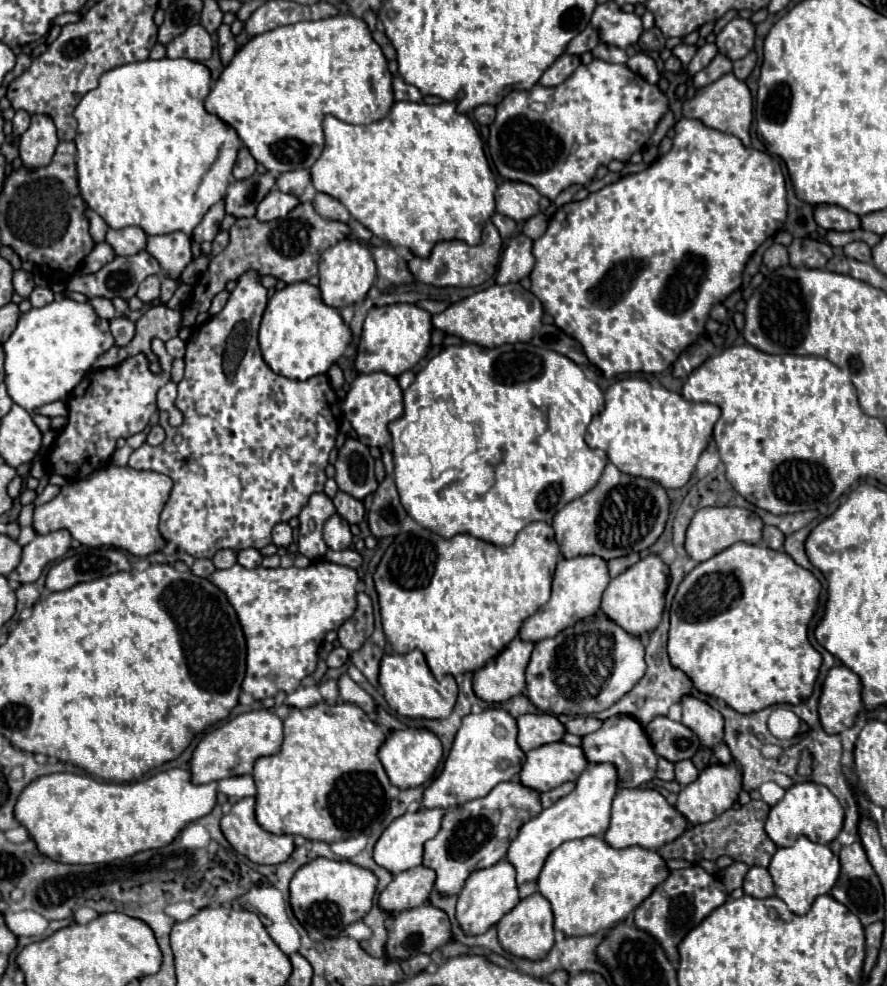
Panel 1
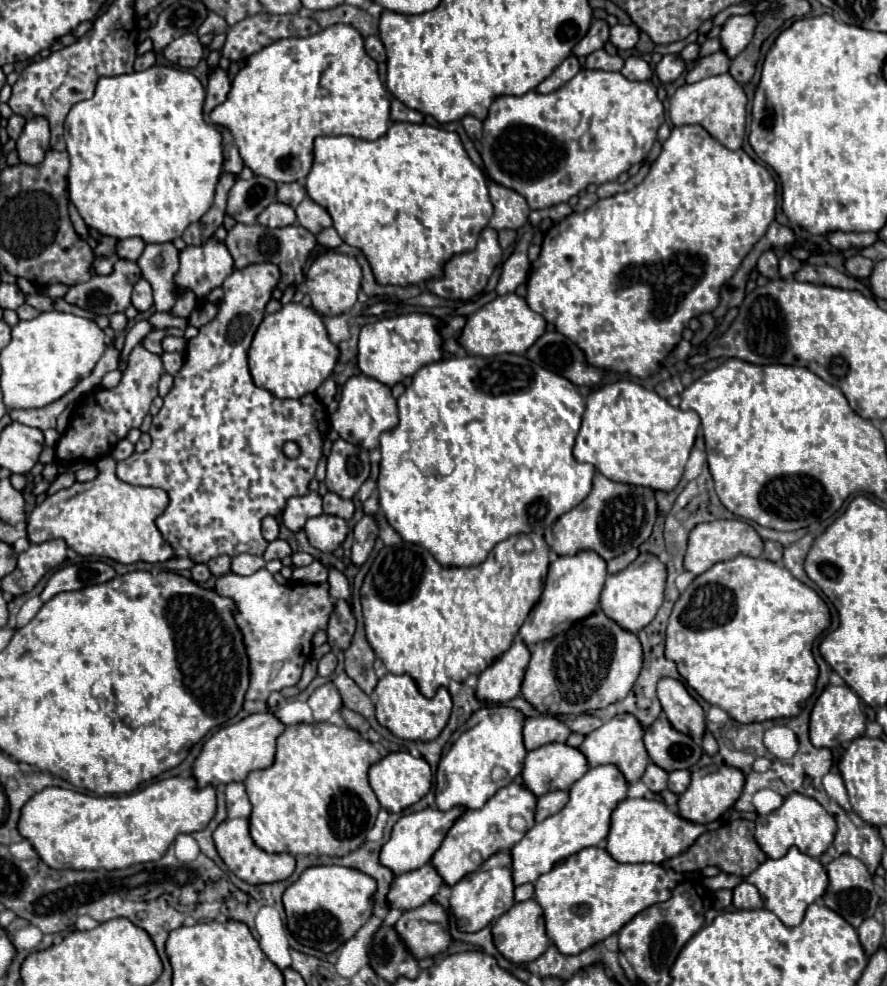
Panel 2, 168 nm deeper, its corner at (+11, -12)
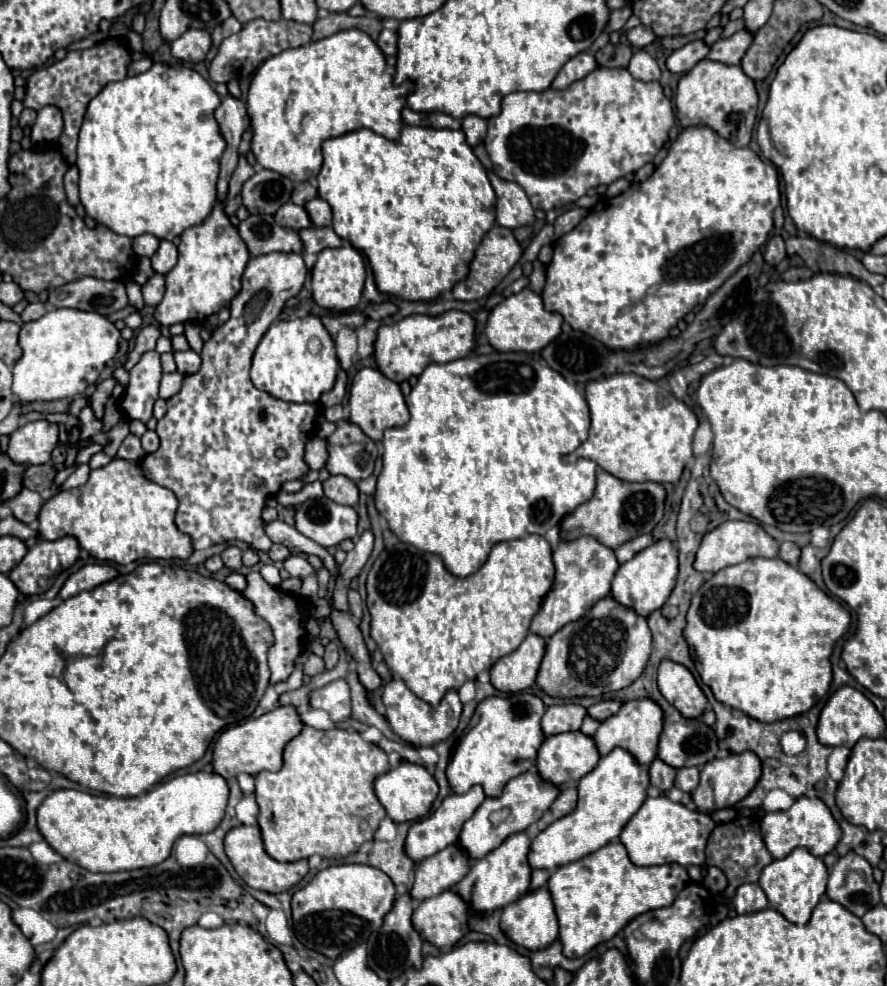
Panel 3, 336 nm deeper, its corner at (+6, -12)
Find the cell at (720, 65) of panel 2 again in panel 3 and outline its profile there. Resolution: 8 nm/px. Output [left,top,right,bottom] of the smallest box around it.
[707,30,753,64]

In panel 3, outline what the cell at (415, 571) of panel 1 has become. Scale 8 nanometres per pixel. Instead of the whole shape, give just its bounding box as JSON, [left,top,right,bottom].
[367,534,553,704]

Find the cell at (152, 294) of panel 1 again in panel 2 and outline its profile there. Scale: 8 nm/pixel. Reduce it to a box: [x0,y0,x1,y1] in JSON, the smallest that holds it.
[132,278,152,312]

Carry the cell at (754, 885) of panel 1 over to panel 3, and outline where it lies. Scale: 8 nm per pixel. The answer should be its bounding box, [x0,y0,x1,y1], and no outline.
[733,884,767,914]

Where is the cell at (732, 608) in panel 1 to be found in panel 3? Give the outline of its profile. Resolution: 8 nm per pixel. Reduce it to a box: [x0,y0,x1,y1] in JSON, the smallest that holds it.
[683,558,851,722]

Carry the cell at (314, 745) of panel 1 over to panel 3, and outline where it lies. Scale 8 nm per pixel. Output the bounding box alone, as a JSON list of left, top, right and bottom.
[255,726,389,862]

